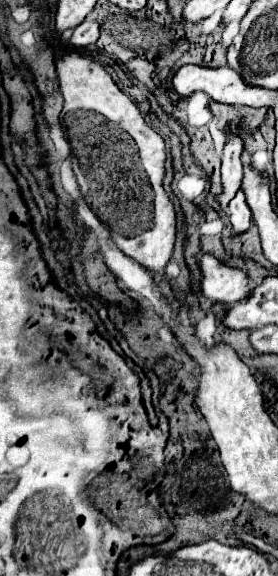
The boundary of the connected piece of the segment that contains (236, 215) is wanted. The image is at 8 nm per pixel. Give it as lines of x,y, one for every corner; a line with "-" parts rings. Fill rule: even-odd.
238,189
236,197
228,203
228,211
230,211
230,223
236,233
244,233
252,225
252,213
250,207
246,205
246,195
242,193
242,189

